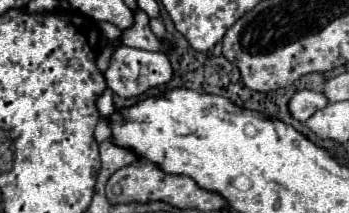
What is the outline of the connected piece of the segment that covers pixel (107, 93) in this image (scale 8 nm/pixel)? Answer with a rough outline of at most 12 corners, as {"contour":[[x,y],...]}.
{"contour":[[111,89],[99,95],[97,109],[103,119],[115,111]]}

